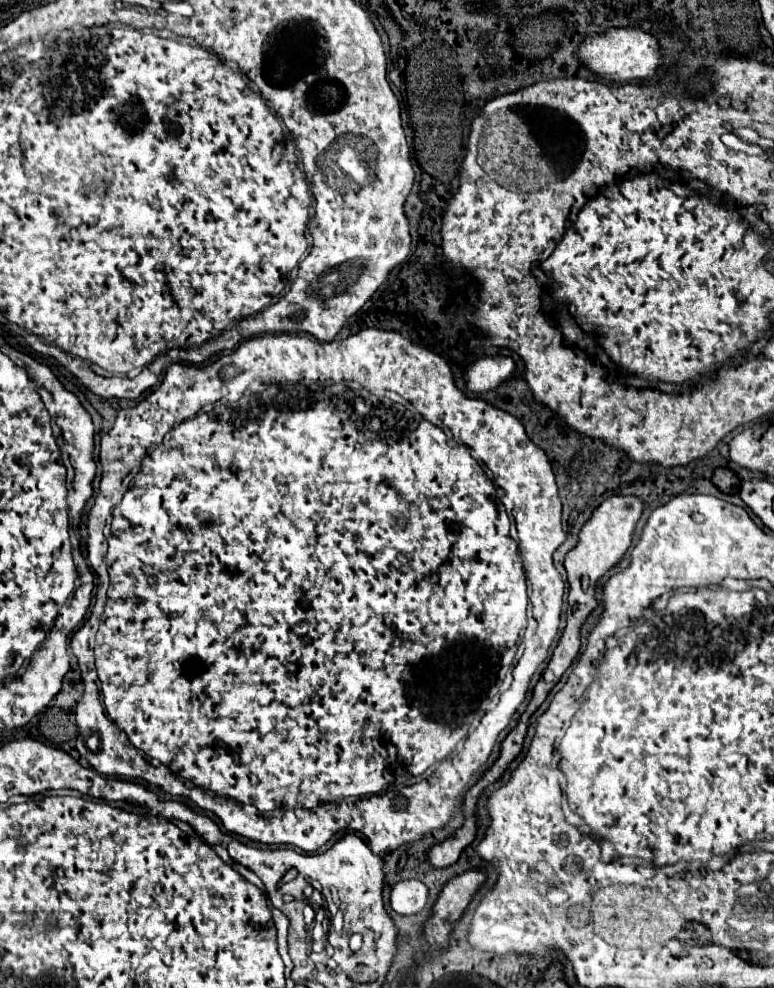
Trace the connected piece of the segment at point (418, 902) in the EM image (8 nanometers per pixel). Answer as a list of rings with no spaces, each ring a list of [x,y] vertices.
[[[418,879],[398,881],[390,895],[390,907],[400,915],[420,913],[428,901],[428,887]]]

